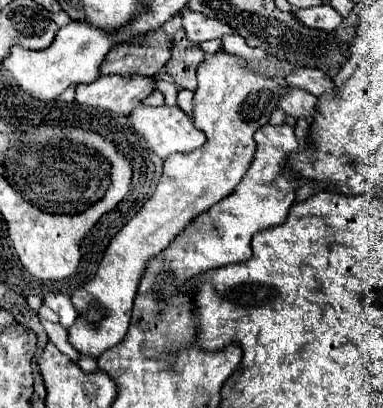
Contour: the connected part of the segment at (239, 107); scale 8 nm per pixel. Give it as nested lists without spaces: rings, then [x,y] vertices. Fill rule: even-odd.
[[[224,48],[202,60],[196,78],[198,88],[192,100],[194,124],[206,134],[206,144],[190,154],[172,154],[164,160],[162,176],[152,198],[146,200],[136,216],[112,236],[96,276],[70,296],[78,318],[68,328],[68,342],[84,356],[98,358],[104,350],[124,340],[138,282],[142,280],[148,262],[170,246],[170,240],[174,240],[196,216],[204,214],[236,188],[254,158],[254,132],[270,120],[270,114],[286,94],[286,86],[260,76],[252,66]],[[90,308],[98,308],[104,318],[88,322],[86,312]]]

